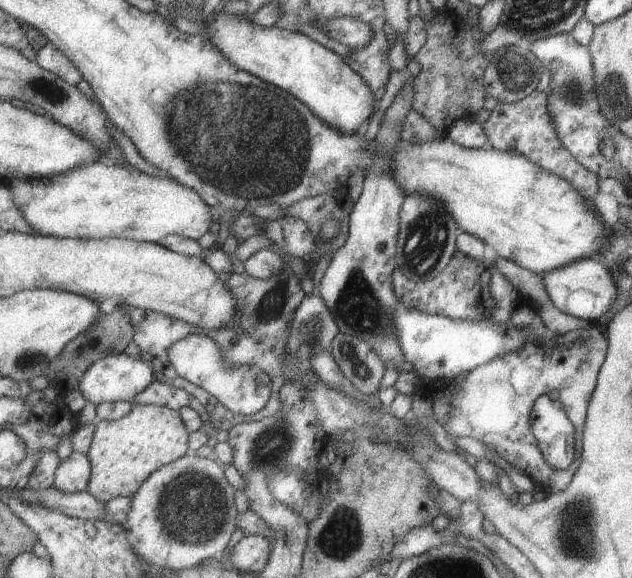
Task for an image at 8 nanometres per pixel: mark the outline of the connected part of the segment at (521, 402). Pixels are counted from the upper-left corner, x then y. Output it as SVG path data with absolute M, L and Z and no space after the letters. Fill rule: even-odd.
M592 322L588 327L569 331L567 334L547 335L544 342L527 343L525 348L517 349L516 351L495 357L493 360L485 364L475 367L471 372L468 372L466 379L459 383L457 380L455 386L434 390L429 379L420 378L418 390L423 394L427 394L431 398L440 393L443 389L448 389L452 392L451 411L449 414L448 424L444 427L451 436L471 436L475 440L480 440L491 450L495 450L501 458L504 458L515 472L526 474L538 487L549 489L549 492L558 493L565 490L572 481L574 474L581 466L580 452L583 450L582 438L584 435L584 426L588 411L588 404L592 397L593 391L597 386L598 374L601 365L605 362L608 351L608 329L600 323ZM551 390L559 390L559 401L564 404L568 411L568 417L572 420L576 428L575 438L577 440L575 460L569 468L558 470L547 464L540 451L537 437L533 434L529 414L533 408L537 397L545 395Z

